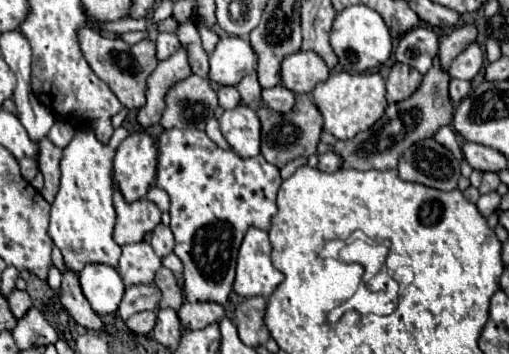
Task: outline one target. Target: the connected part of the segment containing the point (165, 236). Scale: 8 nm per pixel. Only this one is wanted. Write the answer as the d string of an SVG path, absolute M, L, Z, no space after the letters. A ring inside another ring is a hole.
M158 225L154 229L154 235L152 235L152 241L150 243L152 243L152 247L154 247L154 251L156 251L156 255L160 259L166 257L166 255L170 255L174 251L174 235L164 225Z

